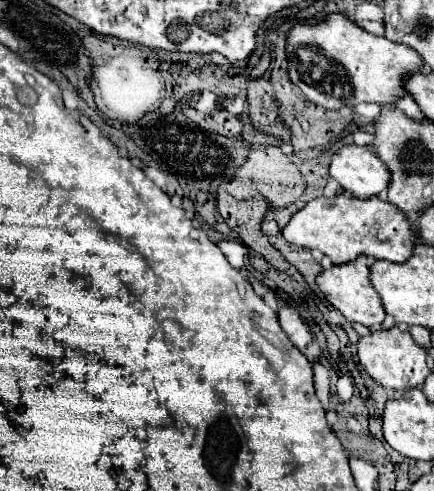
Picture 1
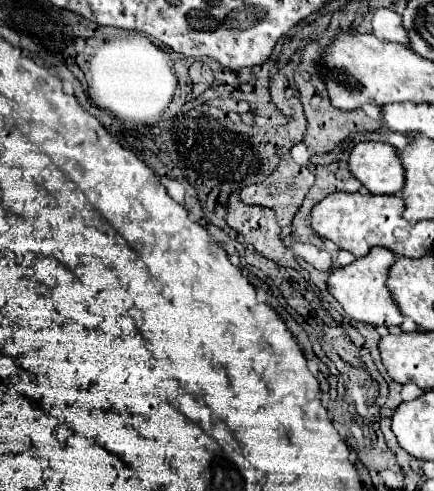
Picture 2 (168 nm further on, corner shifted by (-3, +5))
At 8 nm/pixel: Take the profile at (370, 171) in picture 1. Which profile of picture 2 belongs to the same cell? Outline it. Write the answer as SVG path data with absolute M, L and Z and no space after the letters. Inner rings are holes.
M357 143L347 163L353 177L373 195L393 195L403 187L403 165L397 157L397 149L387 143Z

